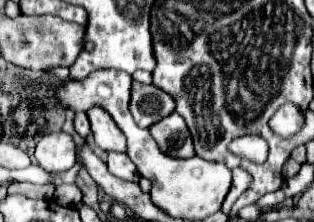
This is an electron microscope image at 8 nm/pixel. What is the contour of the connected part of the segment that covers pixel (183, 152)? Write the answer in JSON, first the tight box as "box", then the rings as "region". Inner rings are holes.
{"box":[150,112,194,158],"region":[[[178,112],[162,118],[154,126],[150,126],[150,134],[158,142],[160,150],[174,156],[174,158],[190,158],[194,156],[192,138],[184,118]]]}

